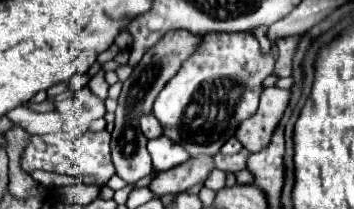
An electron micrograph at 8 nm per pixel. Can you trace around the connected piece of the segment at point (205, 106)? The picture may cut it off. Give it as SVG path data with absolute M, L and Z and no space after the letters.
M207 34L203 46L159 92L153 114L161 122L163 134L179 142L191 156L215 156L225 144L225 136L229 140L239 122L257 110L261 82L271 70L273 56L259 52L253 34Z

